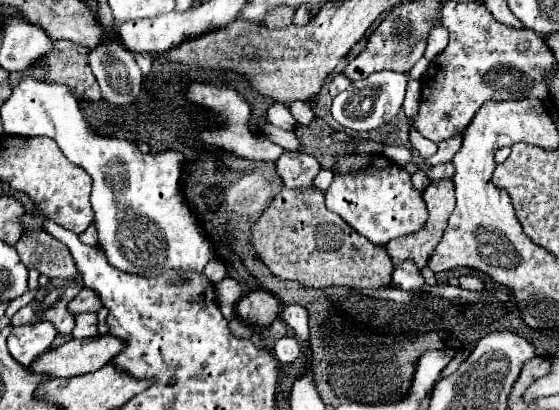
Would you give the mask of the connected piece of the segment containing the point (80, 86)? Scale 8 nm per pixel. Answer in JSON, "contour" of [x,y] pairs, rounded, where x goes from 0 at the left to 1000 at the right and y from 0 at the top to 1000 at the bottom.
{"contour":[[[106,100],[106,120],[70,159],[63,188],[84,188],[84,198],[113,198],[141,241],[181,241],[177,207],[156,159],[156,120],[138,115],[127,100]]]}

